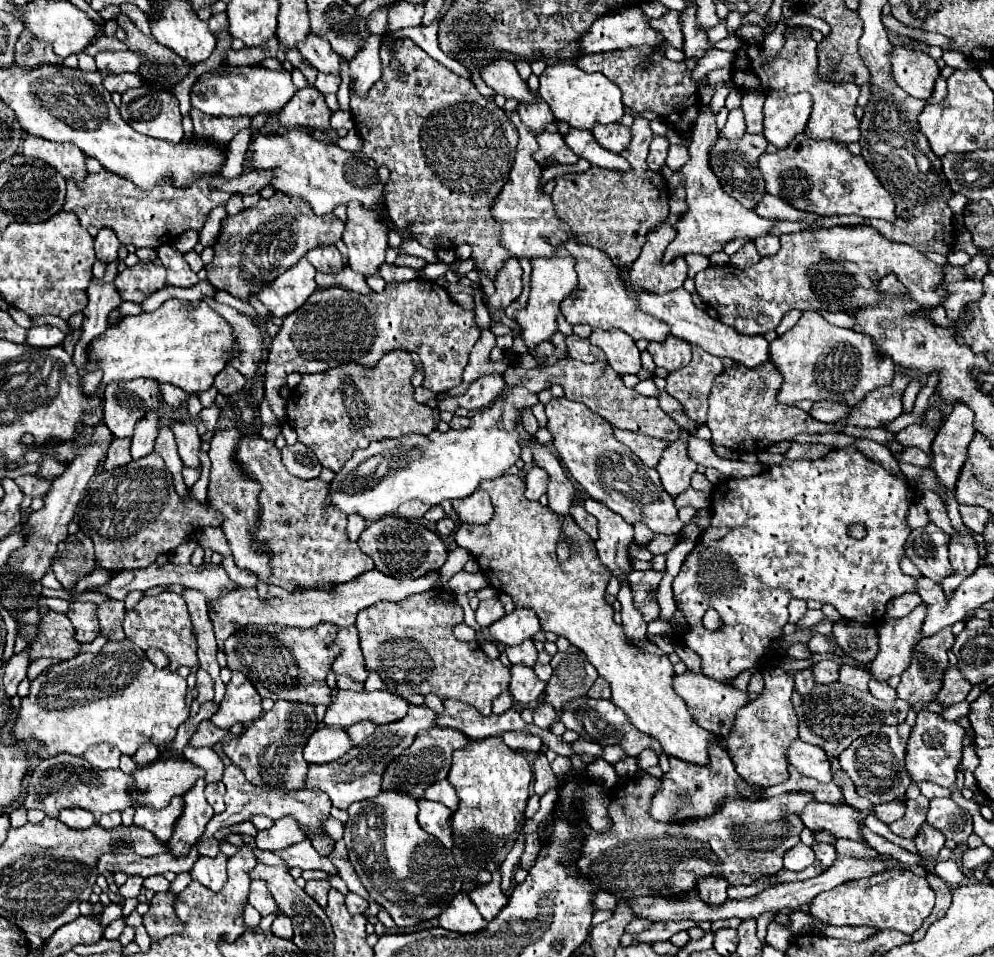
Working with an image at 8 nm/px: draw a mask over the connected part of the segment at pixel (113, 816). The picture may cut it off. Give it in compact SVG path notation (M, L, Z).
M113 811L113 813L101 815L101 819L99 819L99 825L101 825L101 827L105 827L105 829L119 827L119 825L121 825L121 813L119 813L119 811Z

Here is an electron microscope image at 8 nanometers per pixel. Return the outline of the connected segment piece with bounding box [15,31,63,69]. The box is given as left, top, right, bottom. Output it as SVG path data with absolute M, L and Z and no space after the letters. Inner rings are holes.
M23 31L17 39L17 47L15 47L15 63L21 67L39 67L43 63L63 63L61 59L57 59L57 55L53 53L53 49L47 43L37 43L37 39L33 39L33 35L29 35L29 31Z

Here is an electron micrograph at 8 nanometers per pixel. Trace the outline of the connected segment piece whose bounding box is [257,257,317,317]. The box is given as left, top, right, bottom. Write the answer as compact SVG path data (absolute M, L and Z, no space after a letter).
M303 257L293 267L289 267L283 275L279 275L275 281L265 285L257 293L257 299L265 303L275 317L285 317L295 309L299 309L307 301L307 297L317 289L313 277L315 277L315 269Z

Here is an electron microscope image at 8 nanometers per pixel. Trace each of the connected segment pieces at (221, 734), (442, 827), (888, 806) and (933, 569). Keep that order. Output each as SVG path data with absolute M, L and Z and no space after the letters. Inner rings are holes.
M201 721L197 731L191 735L189 745L193 745L193 747L211 747L215 743L225 741L227 735L229 735L227 729L219 729L213 723L209 723L209 721Z
M421 799L419 801L419 825L435 835L445 847L453 847L453 833L449 831L449 819L451 819L451 811L437 801L427 801Z
M891 801L891 803L885 803L885 805L875 805L875 813L883 823L893 823L899 817L903 817L905 807L901 807L899 801Z
M929 523L923 529L913 529L905 541L905 555L915 563L915 567L935 583L941 583L951 575L951 563L947 557L949 535L945 535L937 525Z

